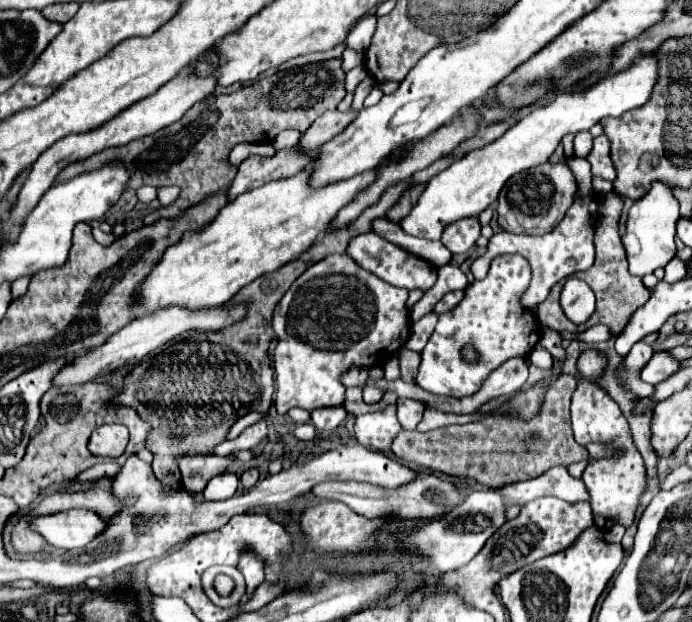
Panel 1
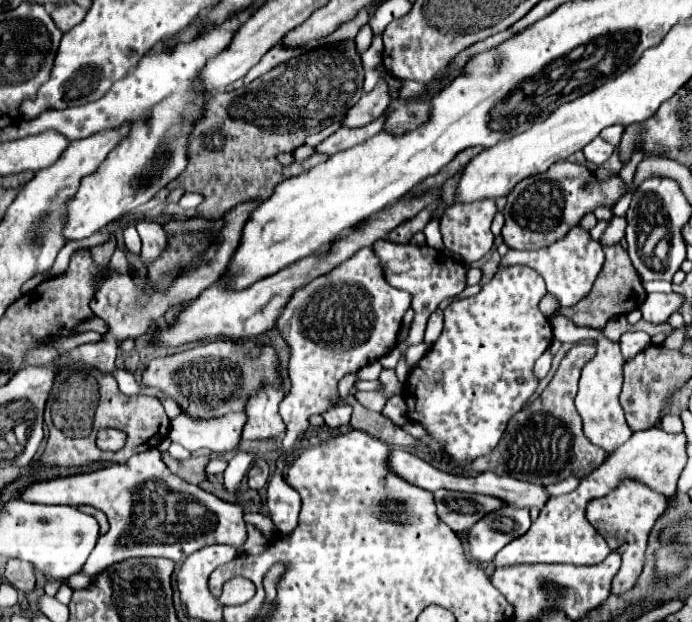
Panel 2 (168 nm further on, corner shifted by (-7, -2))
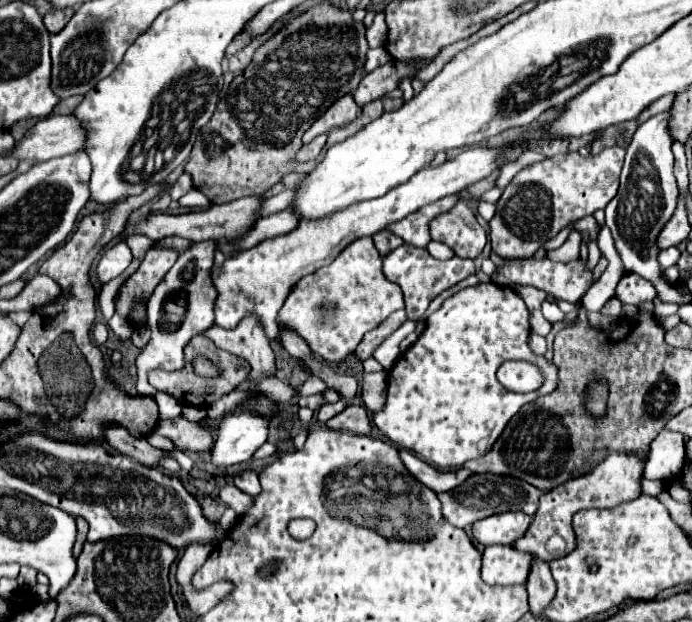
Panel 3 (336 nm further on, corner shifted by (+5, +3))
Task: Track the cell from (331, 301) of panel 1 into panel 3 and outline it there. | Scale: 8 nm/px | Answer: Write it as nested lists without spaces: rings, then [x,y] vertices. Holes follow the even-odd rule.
[[[362,237],[356,239],[354,243],[350,243],[328,267],[322,267],[320,271],[306,275],[304,279],[300,279],[300,283],[296,283],[296,287],[292,287],[288,299],[284,301],[276,323],[278,323],[278,343],[282,345],[282,331],[294,331],[296,335],[300,335],[308,347],[312,349],[314,355],[318,355],[320,359],[324,359],[328,365],[338,365],[342,363],[350,353],[354,353],[354,349],[358,347],[358,343],[364,339],[364,335],[372,329],[376,329],[390,313],[398,311],[404,307],[404,297],[400,287],[396,287],[396,283],[390,283],[388,279],[384,279],[382,275],[382,255],[376,251],[374,243],[370,237]]]

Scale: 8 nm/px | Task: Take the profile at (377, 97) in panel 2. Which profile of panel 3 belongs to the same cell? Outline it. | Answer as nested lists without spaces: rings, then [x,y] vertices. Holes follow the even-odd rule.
[[[386,63],[372,73],[366,73],[358,85],[358,89],[352,93],[358,107],[368,105],[374,99],[384,97],[386,93],[394,91],[400,77],[412,77],[416,71],[408,71],[408,67],[400,67],[400,63]]]

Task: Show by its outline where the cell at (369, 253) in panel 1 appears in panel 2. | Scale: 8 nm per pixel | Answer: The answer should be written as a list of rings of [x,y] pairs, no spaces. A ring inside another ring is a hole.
[[[386,238],[378,240],[374,246],[376,256],[380,258],[384,270],[386,270],[386,280],[390,286],[406,290],[414,296],[414,320],[412,320],[412,328],[406,342],[398,344],[398,349],[401,352],[401,358],[395,369],[397,378],[400,382],[406,383],[407,377],[411,368],[407,366],[404,360],[404,352],[411,345],[417,345],[424,340],[424,328],[426,328],[426,320],[428,316],[438,308],[438,304],[444,298],[450,296],[458,296],[464,288],[466,288],[466,272],[470,270],[468,264],[458,262],[448,258],[444,252],[438,252],[434,248],[428,246],[412,246],[412,244],[394,244]]]

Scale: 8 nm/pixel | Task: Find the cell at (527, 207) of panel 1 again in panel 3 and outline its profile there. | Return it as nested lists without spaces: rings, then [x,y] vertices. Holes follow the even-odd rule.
[[[616,145],[588,157],[564,153],[518,171],[496,203],[496,215],[490,221],[492,249],[500,257],[530,257],[566,225],[592,215],[596,209],[604,209],[618,191],[625,152]]]

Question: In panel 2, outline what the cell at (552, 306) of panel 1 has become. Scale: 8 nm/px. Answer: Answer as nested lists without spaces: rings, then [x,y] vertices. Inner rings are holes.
[[[616,244],[616,246],[606,246],[604,248],[606,252],[606,264],[604,264],[604,270],[602,274],[598,276],[592,292],[588,298],[580,300],[576,306],[570,306],[570,308],[562,308],[558,314],[564,314],[568,316],[570,320],[574,320],[578,326],[590,326],[590,328],[604,328],[604,324],[612,318],[612,316],[620,316],[620,314],[626,314],[630,310],[634,310],[640,302],[644,302],[646,294],[642,288],[634,286],[632,282],[642,282],[640,276],[636,274],[634,266],[630,264],[630,258],[628,258],[628,252]]]

